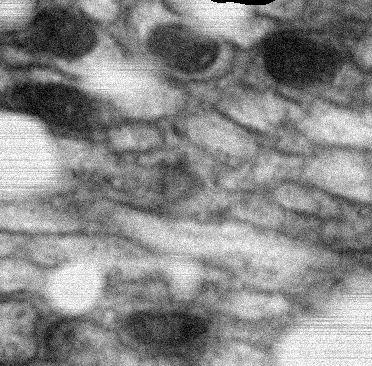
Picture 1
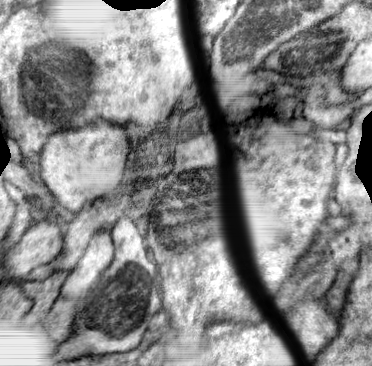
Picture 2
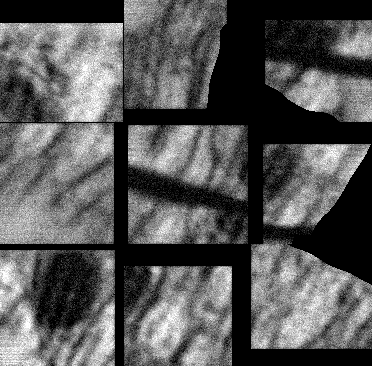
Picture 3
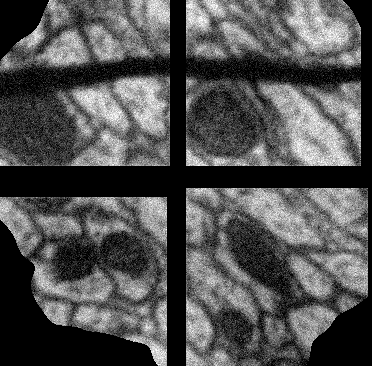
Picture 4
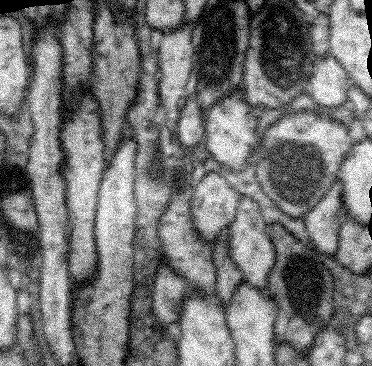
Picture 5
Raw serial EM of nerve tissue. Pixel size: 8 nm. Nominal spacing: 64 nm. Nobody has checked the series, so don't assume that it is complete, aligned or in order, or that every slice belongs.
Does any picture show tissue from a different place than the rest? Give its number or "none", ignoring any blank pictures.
2

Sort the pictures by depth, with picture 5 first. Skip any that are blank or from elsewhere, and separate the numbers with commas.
5, 1, 3, 4

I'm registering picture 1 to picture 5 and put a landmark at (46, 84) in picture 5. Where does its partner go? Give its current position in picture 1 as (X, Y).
(39, 281)

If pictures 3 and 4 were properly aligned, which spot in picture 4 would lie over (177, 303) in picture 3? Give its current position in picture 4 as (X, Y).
(156, 214)

